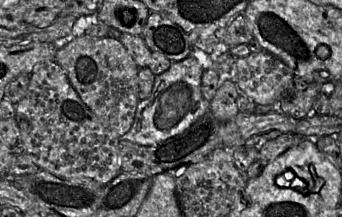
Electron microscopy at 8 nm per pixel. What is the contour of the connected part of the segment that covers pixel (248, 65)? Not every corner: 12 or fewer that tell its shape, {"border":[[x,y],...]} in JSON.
{"border":[[265,50],[236,58],[234,82],[256,105],[277,104],[295,78]]}

